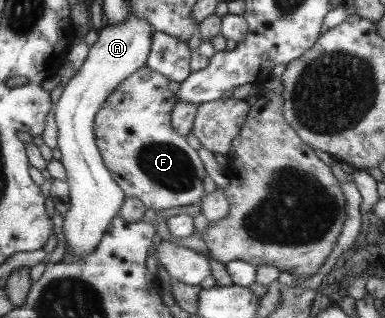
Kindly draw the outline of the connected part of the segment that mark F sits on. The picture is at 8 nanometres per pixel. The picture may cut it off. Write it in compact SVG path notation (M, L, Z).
M143 66L112 90L93 119L94 141L112 180L119 185L125 197L138 198L150 214L169 207L198 204L204 194L202 179L207 175L196 150L172 129L170 111L176 97L168 90L168 82L166 77Z

